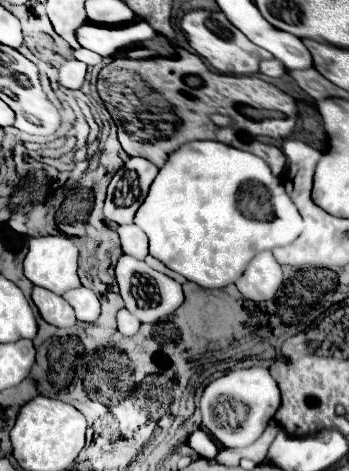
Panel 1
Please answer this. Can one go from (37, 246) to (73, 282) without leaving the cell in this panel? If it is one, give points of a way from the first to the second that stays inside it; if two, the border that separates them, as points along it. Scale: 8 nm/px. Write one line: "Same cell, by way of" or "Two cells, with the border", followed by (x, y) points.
Same cell, by way of (64, 277)

